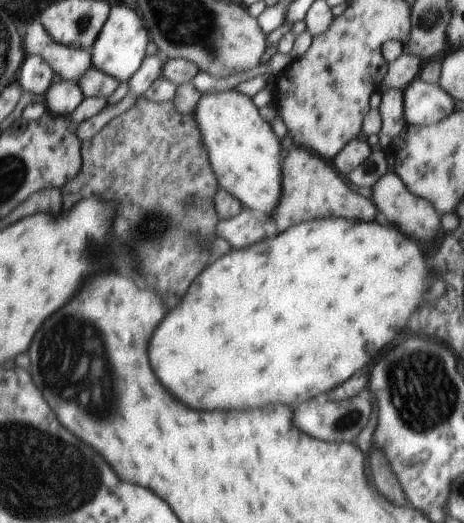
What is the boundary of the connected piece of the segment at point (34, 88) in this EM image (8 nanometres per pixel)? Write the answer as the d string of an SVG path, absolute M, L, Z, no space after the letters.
M31 55L22 67L19 82L21 82L24 91L45 95L54 86L53 80L55 80L55 78L57 78L56 71L46 59L43 59L40 55Z

